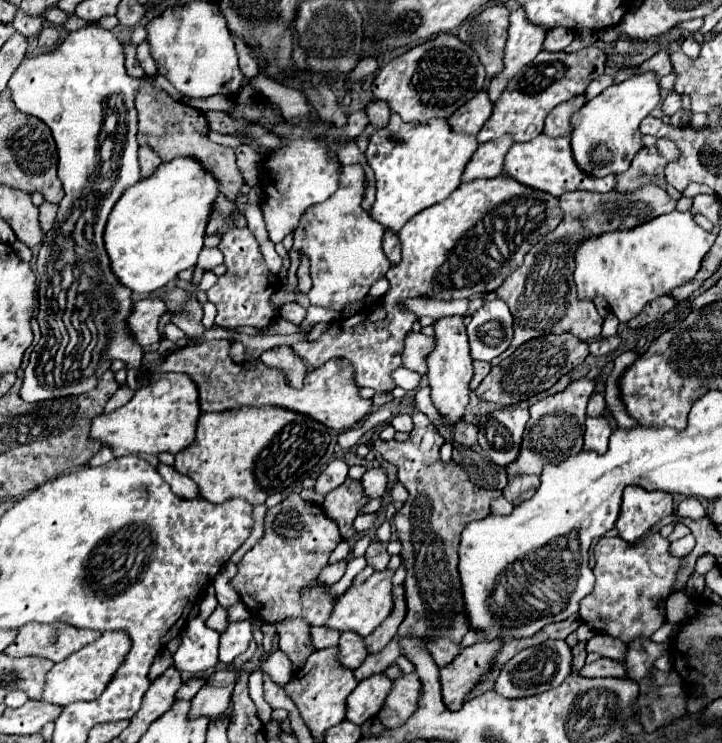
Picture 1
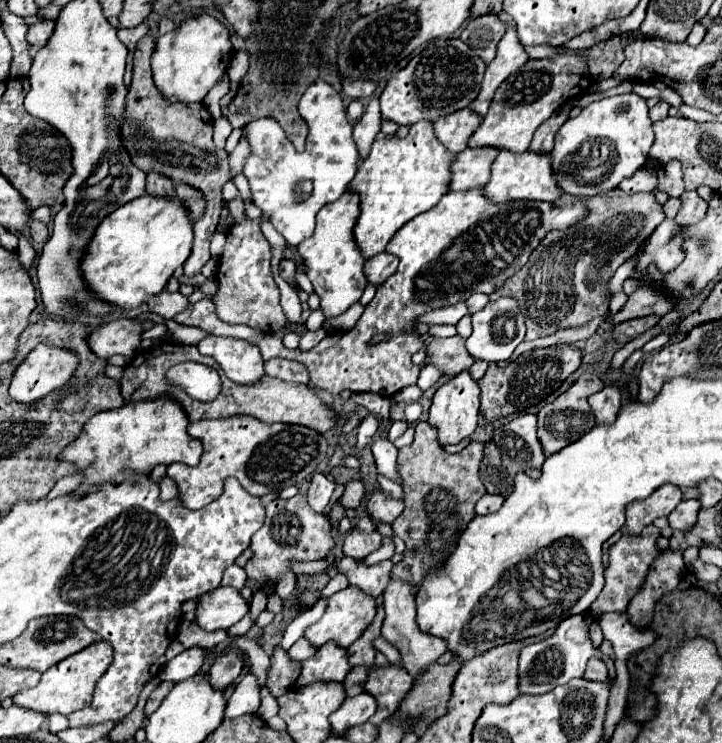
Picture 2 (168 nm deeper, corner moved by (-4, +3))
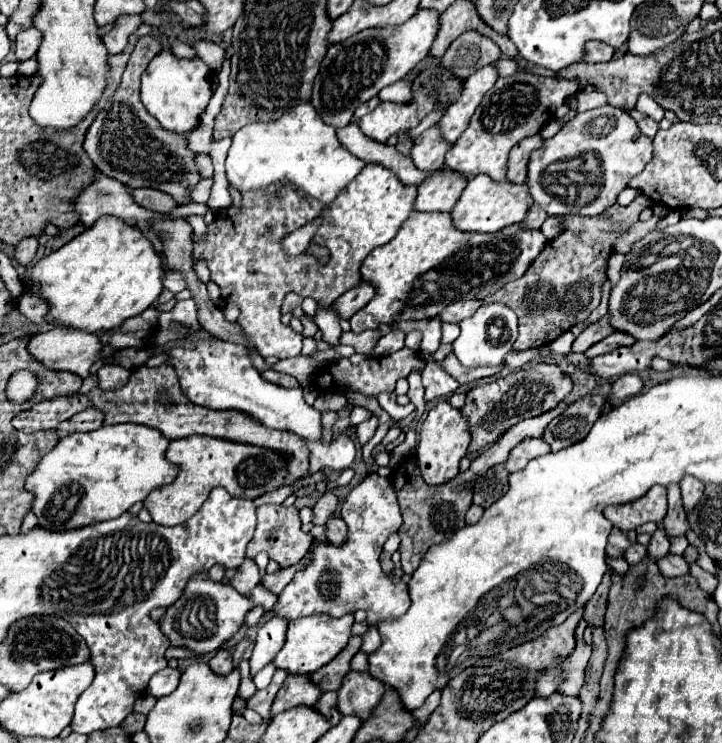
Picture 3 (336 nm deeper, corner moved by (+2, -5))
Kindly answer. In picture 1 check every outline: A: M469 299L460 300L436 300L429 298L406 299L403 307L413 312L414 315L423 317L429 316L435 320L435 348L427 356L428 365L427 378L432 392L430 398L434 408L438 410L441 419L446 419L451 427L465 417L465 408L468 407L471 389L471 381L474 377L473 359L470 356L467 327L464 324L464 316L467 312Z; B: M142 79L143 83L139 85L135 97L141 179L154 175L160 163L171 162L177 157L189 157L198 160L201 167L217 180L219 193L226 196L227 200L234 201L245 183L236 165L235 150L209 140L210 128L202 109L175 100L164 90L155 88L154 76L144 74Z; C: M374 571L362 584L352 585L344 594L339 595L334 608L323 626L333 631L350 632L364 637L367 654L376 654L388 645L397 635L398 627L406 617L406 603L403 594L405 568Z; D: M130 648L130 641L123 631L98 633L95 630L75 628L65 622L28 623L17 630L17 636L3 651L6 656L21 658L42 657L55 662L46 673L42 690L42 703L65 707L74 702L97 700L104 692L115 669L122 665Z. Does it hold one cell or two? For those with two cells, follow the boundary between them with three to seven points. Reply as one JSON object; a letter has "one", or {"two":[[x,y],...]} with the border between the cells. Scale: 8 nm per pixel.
{"A":{"two":[[462,317],[460,315],[449,315],[441,316],[435,320]]},"B":{"two":[[139,147],[148,146],[161,162]]},"C":{"two":[[394,573],[391,576],[390,611],[364,637]]},"D":{"two":[[101,635],[78,649],[55,663]]}}

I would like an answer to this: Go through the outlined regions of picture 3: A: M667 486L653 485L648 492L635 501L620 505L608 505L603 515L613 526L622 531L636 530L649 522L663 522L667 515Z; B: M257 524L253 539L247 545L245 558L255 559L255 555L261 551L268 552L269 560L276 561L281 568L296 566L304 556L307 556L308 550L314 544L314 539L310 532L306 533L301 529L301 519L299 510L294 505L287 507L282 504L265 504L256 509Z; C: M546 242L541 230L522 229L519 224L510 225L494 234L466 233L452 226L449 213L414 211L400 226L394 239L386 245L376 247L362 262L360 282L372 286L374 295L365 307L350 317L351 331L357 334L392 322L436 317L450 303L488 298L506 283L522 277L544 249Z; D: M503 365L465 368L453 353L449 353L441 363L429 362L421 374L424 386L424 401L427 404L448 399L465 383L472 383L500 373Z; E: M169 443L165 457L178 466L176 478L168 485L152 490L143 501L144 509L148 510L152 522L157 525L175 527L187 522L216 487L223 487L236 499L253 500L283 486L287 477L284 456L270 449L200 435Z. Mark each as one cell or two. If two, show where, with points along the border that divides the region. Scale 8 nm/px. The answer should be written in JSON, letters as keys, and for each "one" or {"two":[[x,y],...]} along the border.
{"A":"one","B":"one","C":"one","D":{"two":[[440,363],[450,375],[461,384]]},"E":"one"}

